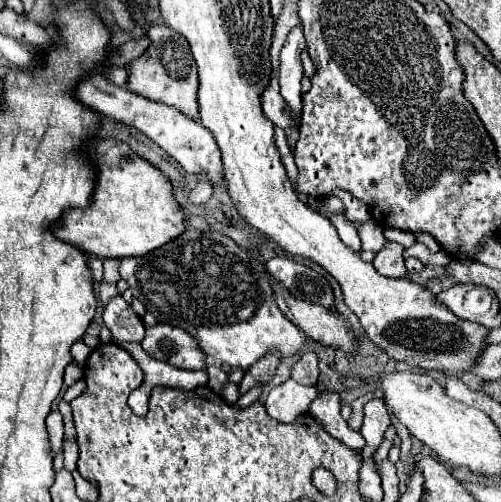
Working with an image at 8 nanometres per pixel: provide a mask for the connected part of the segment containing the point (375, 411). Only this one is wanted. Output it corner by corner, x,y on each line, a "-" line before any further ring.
377,398
369,400
365,404
365,420
363,420
363,426
359,430
363,434
363,438
367,440
367,446
363,448
365,462
371,460
371,454
381,444
383,434
385,434
389,424
391,424
391,416
389,416
389,410
387,410
385,402
377,400

